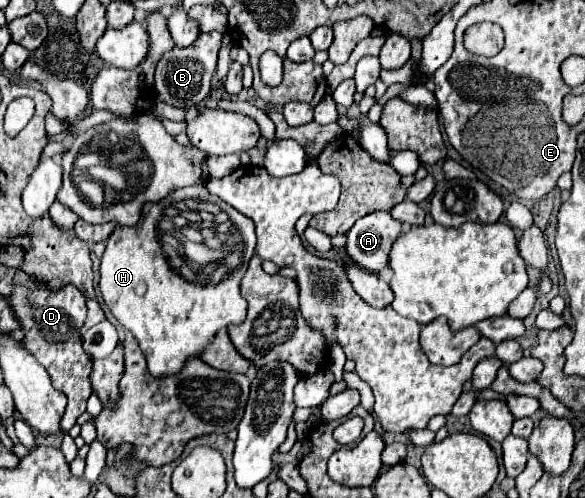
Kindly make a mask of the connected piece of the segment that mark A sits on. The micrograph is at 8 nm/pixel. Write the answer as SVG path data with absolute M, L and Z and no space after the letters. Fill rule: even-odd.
M372 212L360 218L346 234L346 254L356 262L360 268L378 274L382 268L388 266L388 252L396 240L396 236L402 232L402 224L398 220L392 220L390 212Z

